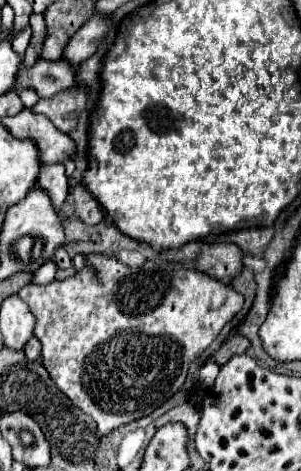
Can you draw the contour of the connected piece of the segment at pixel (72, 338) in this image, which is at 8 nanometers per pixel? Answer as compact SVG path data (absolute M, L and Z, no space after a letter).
M89 254L89 262L99 272L97 278L79 270L67 280L53 280L45 286L29 284L19 296L37 318L35 336L43 344L43 366L53 382L97 422L101 434L111 434L123 424L149 416L183 388L189 364L215 342L221 328L241 310L243 296L221 280L203 276L193 268L183 270L183 266L165 260L147 260L137 270L123 266L113 256Z

